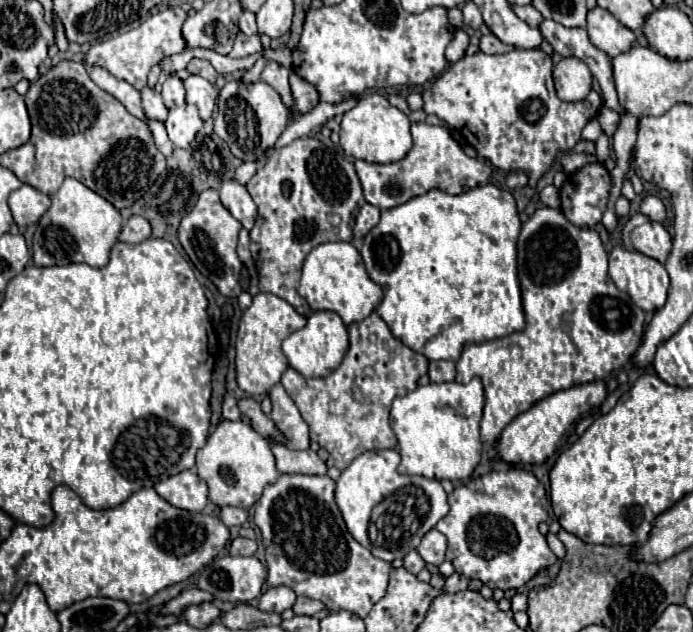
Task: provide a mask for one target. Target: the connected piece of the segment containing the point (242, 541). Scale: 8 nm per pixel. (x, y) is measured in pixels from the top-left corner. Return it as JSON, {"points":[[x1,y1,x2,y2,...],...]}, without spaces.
{"points":[[242,536,230,540,228,554,236,554,236,556,252,556,254,552,256,552,256,540,242,538]]}

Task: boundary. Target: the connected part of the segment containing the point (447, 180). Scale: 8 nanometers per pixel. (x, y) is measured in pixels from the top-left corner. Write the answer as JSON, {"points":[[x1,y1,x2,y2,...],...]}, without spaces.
{"points":[[420,122,412,124,412,134,414,134,414,146,400,162,370,164,364,160,354,160,356,174,362,182,364,196,370,204,378,206,380,210,386,210,400,206,410,198,420,196,432,188,442,188,450,194,460,194,464,186,474,188,488,182,490,166,482,160,468,158,446,128]]}

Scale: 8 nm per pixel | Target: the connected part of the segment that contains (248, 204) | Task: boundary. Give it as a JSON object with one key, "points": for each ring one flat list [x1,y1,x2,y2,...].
{"points":[[226,180,220,188,220,200,228,208,228,212,246,228,252,230,256,222,256,204,248,194,246,186,238,184,236,180]]}

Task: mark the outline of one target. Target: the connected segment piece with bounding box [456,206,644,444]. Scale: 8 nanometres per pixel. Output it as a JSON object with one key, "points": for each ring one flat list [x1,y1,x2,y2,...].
{"points":[[538,208,522,224,518,280,526,314,524,330,484,344,468,344,456,362,456,382,470,382,474,376,482,380,486,404,480,434,486,444,496,444,512,418,552,392,602,380,622,368,640,346,644,332,644,312,608,276,608,254,598,232,574,226,560,208]]}

